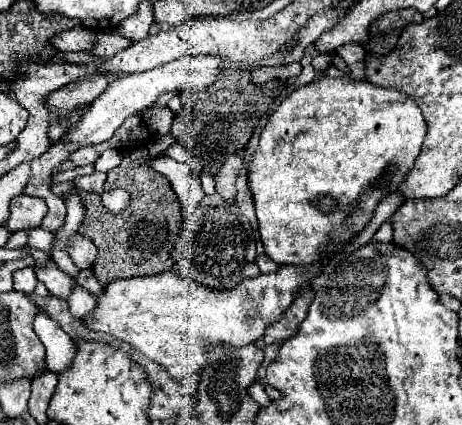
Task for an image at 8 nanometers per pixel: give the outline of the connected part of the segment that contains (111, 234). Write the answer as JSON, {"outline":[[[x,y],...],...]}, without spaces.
{"outline":[[[138,147],[126,151],[118,169],[108,173],[104,189],[124,189],[130,195],[130,203],[120,213],[108,213],[102,205],[98,193],[84,193],[82,199],[86,201],[86,217],[82,221],[80,235],[92,239],[98,247],[96,261],[92,265],[98,283],[106,285],[106,281],[114,279],[128,279],[134,275],[154,275],[164,273],[172,267],[170,249],[178,237],[178,229],[182,225],[180,201],[176,191],[172,189],[166,175],[154,171],[148,161],[150,153],[146,147]]]}

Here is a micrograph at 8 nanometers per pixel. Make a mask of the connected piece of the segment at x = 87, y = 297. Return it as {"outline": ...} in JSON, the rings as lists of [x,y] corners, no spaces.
{"outline":[[[74,283],[72,293],[70,293],[70,297],[68,297],[68,305],[70,305],[72,315],[74,315],[76,319],[82,319],[84,313],[88,313],[88,311],[94,309],[94,303],[96,303],[94,295],[92,295],[90,291],[86,291],[84,287],[80,287],[78,283]]]}

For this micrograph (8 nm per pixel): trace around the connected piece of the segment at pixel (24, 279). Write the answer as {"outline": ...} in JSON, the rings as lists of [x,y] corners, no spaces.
{"outline":[[[34,267],[18,269],[18,271],[12,273],[12,277],[14,277],[14,289],[16,291],[22,291],[22,293],[32,293],[34,291],[34,285],[38,283],[36,273],[34,273]]]}

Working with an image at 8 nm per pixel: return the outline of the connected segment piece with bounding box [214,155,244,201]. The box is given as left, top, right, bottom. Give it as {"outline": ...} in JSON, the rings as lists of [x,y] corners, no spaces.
{"outline":[[[234,155],[234,159],[236,159],[234,163],[226,163],[226,167],[222,167],[218,171],[218,175],[214,177],[216,179],[216,191],[226,201],[234,201],[234,197],[236,197],[236,177],[238,177],[242,163],[244,163],[244,159],[238,155]]]}

